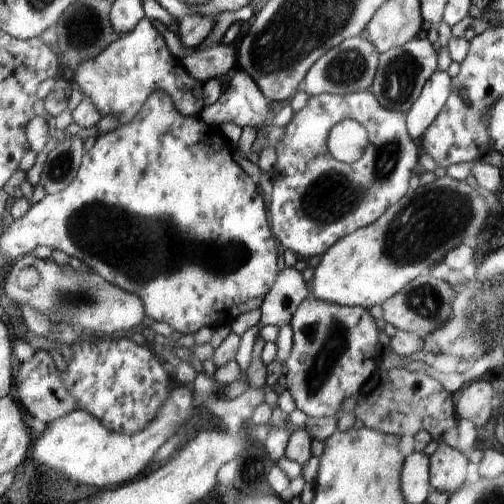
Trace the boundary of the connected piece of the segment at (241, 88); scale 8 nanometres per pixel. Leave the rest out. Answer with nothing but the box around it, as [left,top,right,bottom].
[199,67,270,136]

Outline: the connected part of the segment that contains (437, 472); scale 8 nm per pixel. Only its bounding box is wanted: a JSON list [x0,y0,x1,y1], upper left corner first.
[430,444,466,493]

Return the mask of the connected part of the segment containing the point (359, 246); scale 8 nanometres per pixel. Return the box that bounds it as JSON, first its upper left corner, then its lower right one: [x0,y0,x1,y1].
[308,173,486,308]

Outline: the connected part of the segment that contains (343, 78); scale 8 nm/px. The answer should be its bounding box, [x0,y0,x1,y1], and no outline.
[300,35,379,97]

